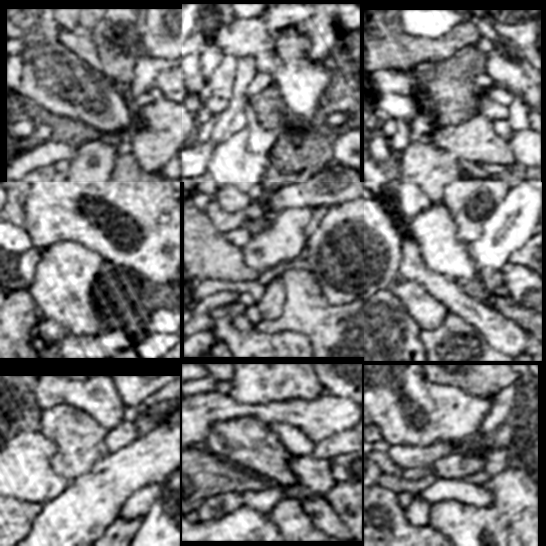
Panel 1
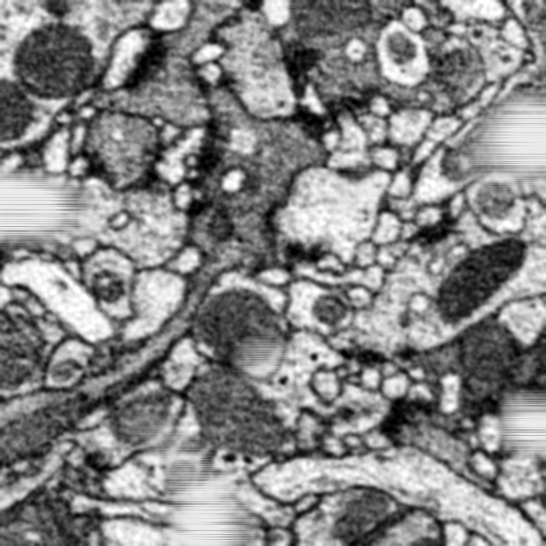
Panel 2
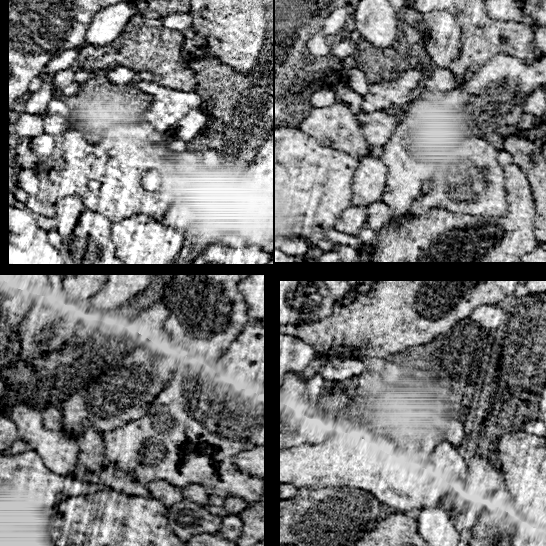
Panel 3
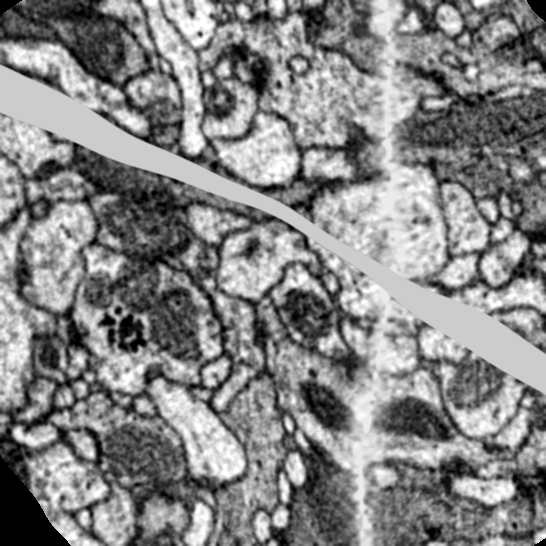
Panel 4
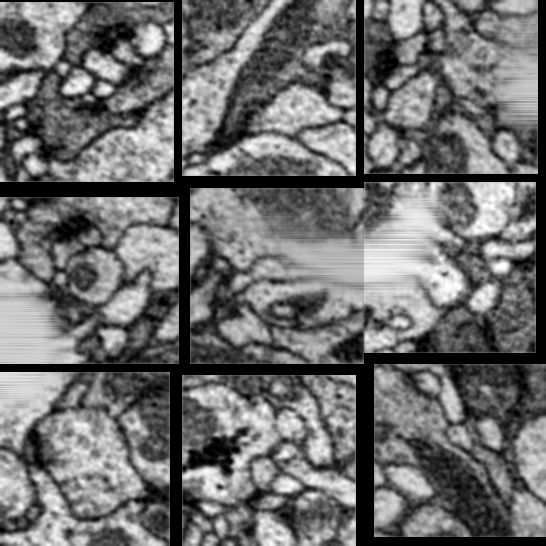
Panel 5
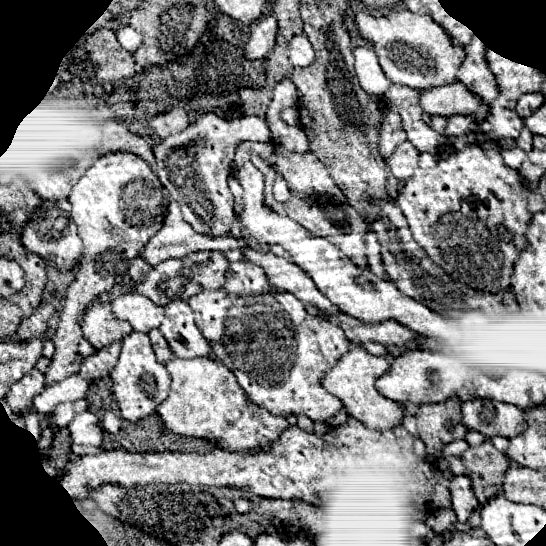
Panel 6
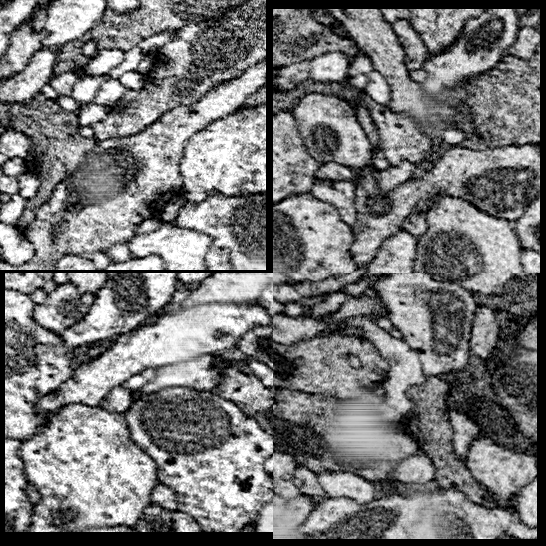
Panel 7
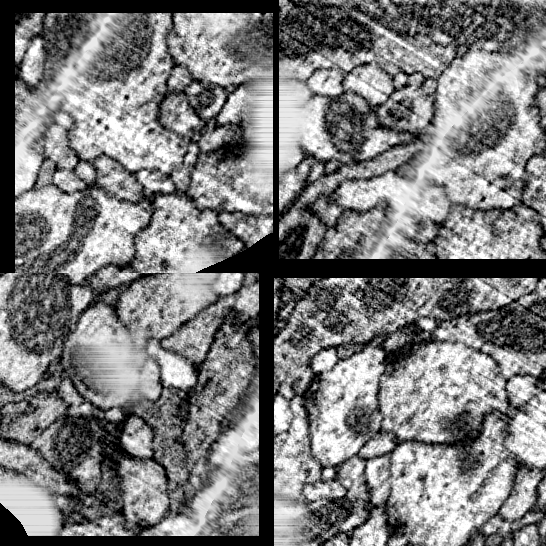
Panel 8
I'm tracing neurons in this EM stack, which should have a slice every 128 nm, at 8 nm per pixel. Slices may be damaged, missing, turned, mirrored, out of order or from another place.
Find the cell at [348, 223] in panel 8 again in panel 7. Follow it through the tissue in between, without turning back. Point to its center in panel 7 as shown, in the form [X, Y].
[308, 426]

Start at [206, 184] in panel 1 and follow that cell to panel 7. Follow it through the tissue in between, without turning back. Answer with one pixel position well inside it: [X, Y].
[388, 179]

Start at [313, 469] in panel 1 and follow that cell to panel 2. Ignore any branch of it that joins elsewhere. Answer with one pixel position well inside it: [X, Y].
[280, 540]

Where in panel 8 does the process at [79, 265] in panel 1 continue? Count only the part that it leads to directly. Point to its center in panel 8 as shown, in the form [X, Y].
[67, 391]

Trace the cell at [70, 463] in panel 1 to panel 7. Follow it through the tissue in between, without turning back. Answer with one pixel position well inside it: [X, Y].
[466, 431]

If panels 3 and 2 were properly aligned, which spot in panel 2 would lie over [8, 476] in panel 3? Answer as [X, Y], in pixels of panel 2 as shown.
[41, 500]

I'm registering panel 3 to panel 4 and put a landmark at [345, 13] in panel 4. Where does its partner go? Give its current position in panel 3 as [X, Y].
[85, 96]

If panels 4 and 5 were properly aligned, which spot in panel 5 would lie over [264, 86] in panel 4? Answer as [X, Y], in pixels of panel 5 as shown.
[94, 230]

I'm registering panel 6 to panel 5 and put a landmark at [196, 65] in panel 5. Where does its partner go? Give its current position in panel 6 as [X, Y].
[239, 491]

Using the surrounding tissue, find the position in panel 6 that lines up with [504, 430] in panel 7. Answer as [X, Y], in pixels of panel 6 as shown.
[217, 31]

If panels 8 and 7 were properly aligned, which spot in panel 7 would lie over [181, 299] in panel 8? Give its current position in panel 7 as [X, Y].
[338, 327]

